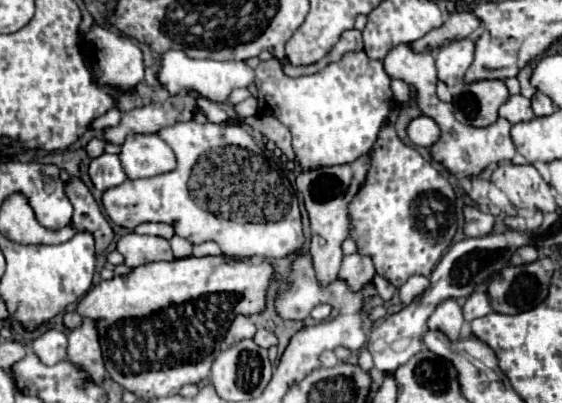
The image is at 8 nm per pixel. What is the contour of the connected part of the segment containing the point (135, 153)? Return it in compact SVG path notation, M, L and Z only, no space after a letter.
M130 135L122 145L120 161L130 179L154 177L176 167L174 151L158 135Z

